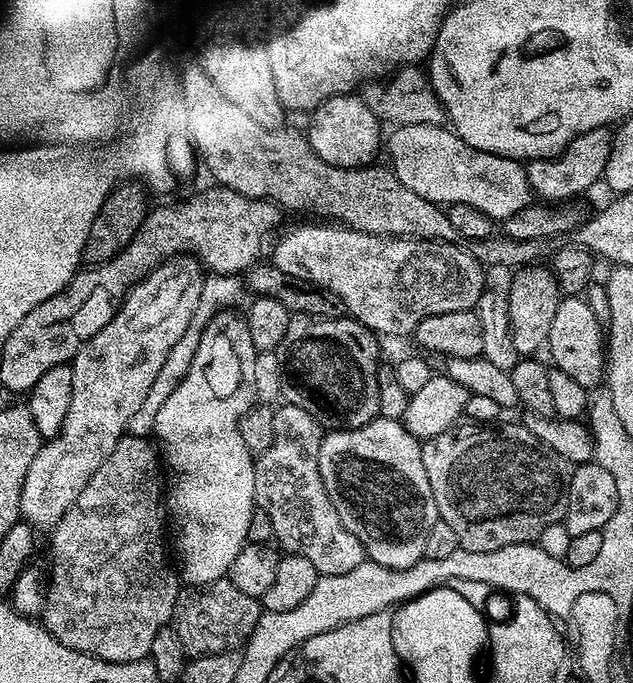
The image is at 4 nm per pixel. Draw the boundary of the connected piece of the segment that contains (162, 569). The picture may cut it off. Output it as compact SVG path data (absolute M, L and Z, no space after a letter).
M124 435L51 533L52 580L50 576L42 627L62 646L87 656L97 656L99 660L109 660L112 664L149 659L154 634L158 634L160 628L169 627L178 608L176 599L180 596L177 569L168 565L168 556L164 553L162 464L157 449L153 445L152 449L148 442L142 436Z

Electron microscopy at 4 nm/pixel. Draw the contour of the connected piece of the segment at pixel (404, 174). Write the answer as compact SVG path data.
M407 124L393 132L390 138L393 172L408 189L427 201L446 206L474 206L498 222L507 220L533 201L527 167L521 161L480 151L441 125Z

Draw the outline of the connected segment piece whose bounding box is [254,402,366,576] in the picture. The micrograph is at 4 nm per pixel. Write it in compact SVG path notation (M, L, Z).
M281 403L273 414L273 444L255 461L255 507L259 511L261 508L268 515L268 524L276 535L275 543L285 553L307 558L321 576L350 574L350 570L365 563L366 553L362 542L358 542L358 538L354 538L354 534L350 534L350 530L342 526L342 518L338 518L338 510L334 510L334 502L330 502L330 494L326 494L326 479L320 473L319 464L321 426L313 416L306 414L306 410L302 410L297 404L284 403Z

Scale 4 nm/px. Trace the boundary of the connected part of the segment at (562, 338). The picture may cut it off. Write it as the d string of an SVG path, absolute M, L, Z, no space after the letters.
M584 298L561 299L546 348L552 351L551 363L570 374L578 386L589 390L601 387L606 376L606 332Z

